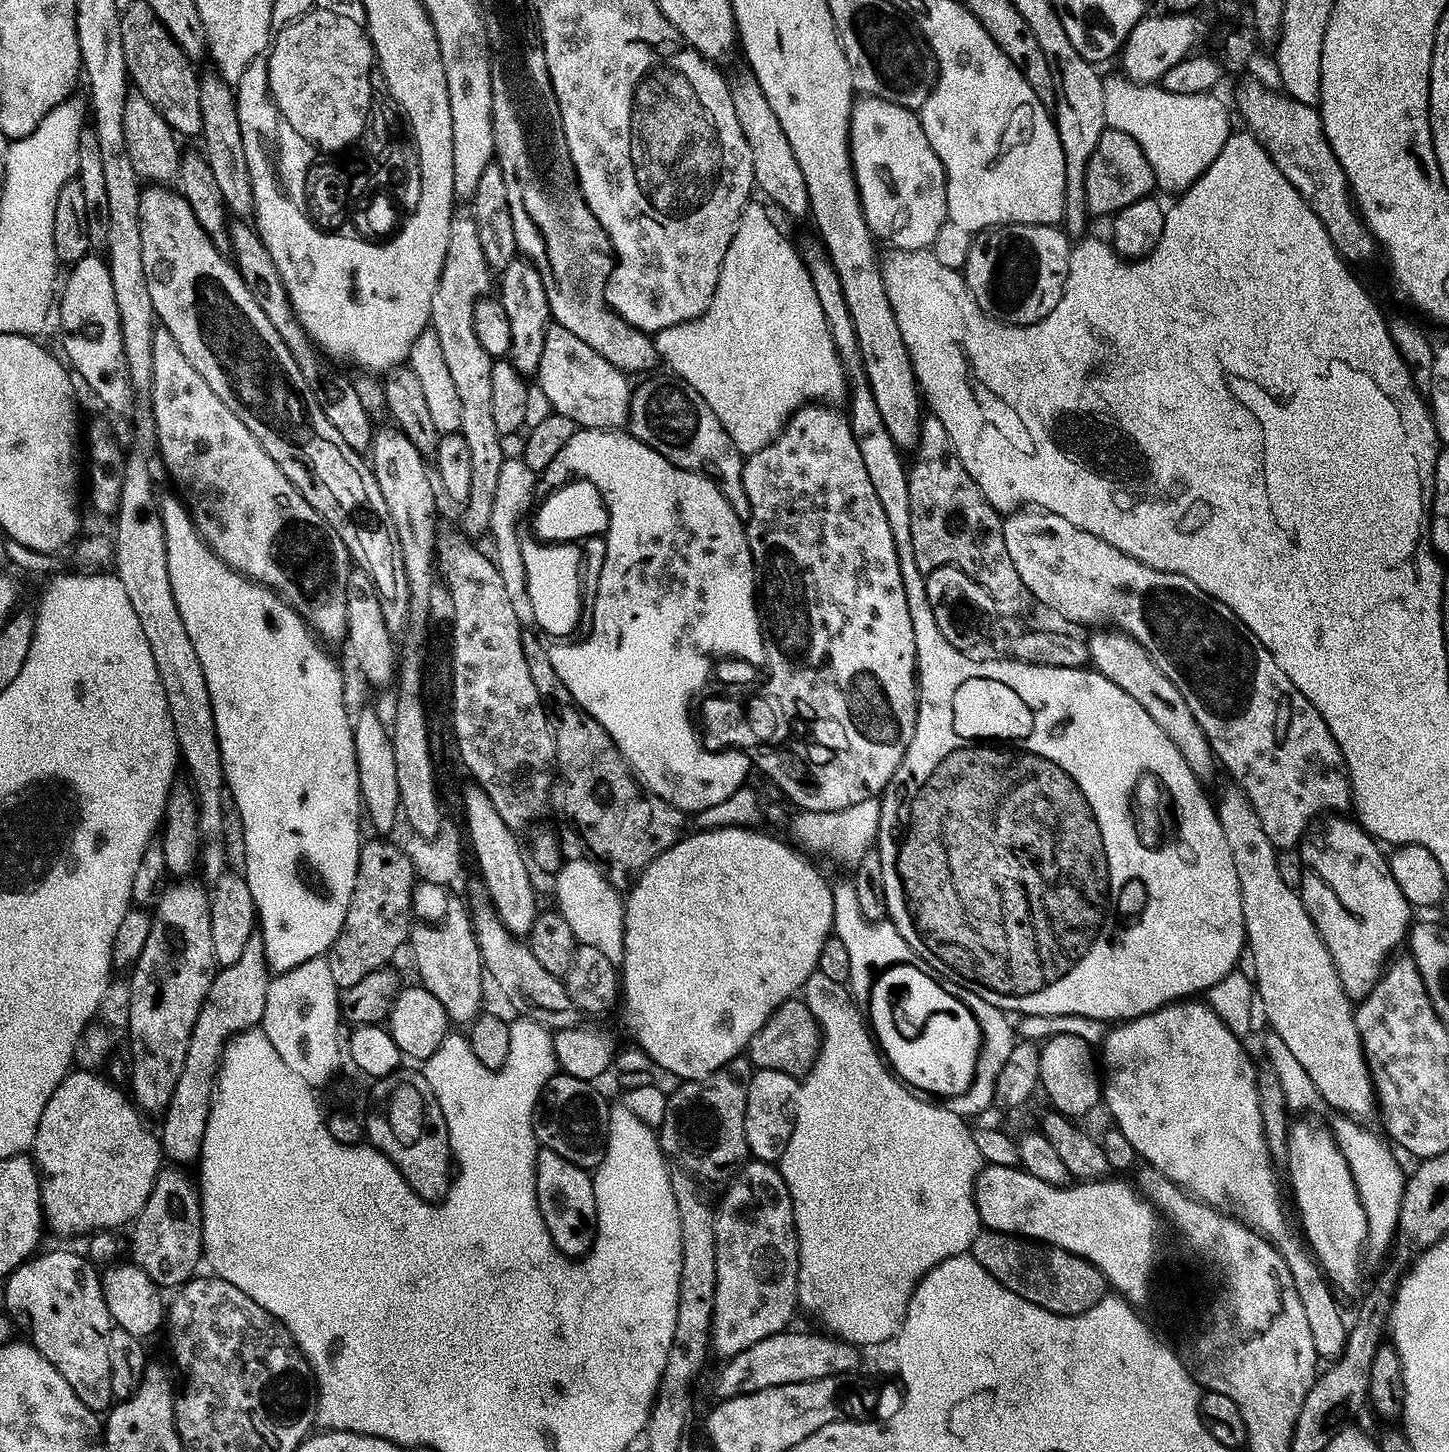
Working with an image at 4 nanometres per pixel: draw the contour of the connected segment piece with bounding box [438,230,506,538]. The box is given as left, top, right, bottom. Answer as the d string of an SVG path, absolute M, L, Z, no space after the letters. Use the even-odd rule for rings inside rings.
M460 231L450 234L450 246L446 250L444 269L440 275L438 289L438 331L442 346L442 355L454 378L458 398L462 402L461 429L470 449L470 494L463 505L459 531L468 538L477 538L490 529L490 514L493 512L494 493L498 486L498 477L506 459L502 448L502 436L494 422L490 391L490 370L494 357L478 342L472 325L472 312L476 301L485 295L484 288L494 284L494 273L488 267L486 254L482 254L482 245L474 234L462 239Z

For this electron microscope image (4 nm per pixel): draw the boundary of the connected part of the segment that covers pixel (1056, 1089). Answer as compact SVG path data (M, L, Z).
M1058 1034L1051 1036L1050 1039L1043 1041L1040 1050L1040 1082L1039 1087L1044 1088L1048 1095L1048 1100L1055 1111L1069 1118L1081 1118L1091 1110L1095 1104L1099 1105L1102 1100L1102 1080L1098 1075L1098 1064L1092 1061L1092 1048L1087 1039L1074 1034Z

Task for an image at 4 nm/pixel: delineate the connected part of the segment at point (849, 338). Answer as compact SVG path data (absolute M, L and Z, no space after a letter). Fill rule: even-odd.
M802 235L798 242L796 241L796 248L800 254L800 259L803 261L807 272L810 274L811 284L814 286L815 293L818 294L818 300L822 305L822 312L826 315L827 326L831 332L832 341L835 344L835 350L839 354L839 360L843 364L845 376L848 379L848 400L849 402L851 401L850 410L848 409L847 413L848 422L852 426L854 442L858 442L858 450L862 454L862 463L866 465L866 474L870 474L870 482L874 486L875 492L878 493L878 502L882 502L882 510L886 510L886 522L890 522L890 534L894 534L894 550L898 554L898 570L902 570L902 586L906 590L906 606L910 610L910 626L914 626L916 674L918 677L916 729L914 730L914 738L910 738L910 746L906 750L906 754L902 758L898 770L894 770L890 782L885 786L882 795L879 797L880 829L876 835L876 843L874 845L875 851L879 852L881 858L882 882L885 883L885 904L888 907L887 919L891 920L892 925L898 930L898 934L902 934L902 938L906 938L906 942L910 942L912 949L926 962L930 962L930 966L938 974L942 974L946 978L950 978L950 982L954 982L958 986L962 986L966 990L978 994L978 998L986 998L986 1002L990 1002L990 1006L999 1008L1008 1014L1013 1014L1012 1012L1016 1012L1015 1014L1019 1014L1020 1016L1033 1016L1034 1014L1046 1014L1047 1016L1078 1014L1079 1016L1085 1016L1091 1020L1123 1022L1132 1020L1136 1016L1145 1016L1151 1012L1156 1012L1166 1004L1180 1002L1185 998L1192 998L1197 994L1207 993L1208 989L1213 988L1219 980L1226 978L1226 974L1230 974L1234 971L1239 962L1241 953L1244 952L1246 948L1244 919L1242 918L1242 890L1238 882L1238 870L1234 866L1234 854L1230 850L1230 842L1226 842L1226 834L1222 830L1219 811L1214 807L1213 801L1212 804L1208 801L1207 794L1200 789L1203 788L1202 781L1192 773L1190 766L1186 766L1186 758L1182 758L1178 754L1178 746L1174 746L1174 742L1170 742L1170 738L1166 738L1162 726L1158 726L1158 722L1154 722L1154 718L1150 718L1150 714L1146 714L1146 710L1142 710L1142 706L1138 706L1138 702L1134 702L1134 698L1130 698L1130 694L1126 694L1126 690L1118 690L1118 686L1114 686L1114 682L1110 682L1110 678L1106 678L1101 672L1089 670L1087 667L1060 669L1058 666L1027 664L1025 661L1015 658L1008 658L1008 660L975 660L975 655L959 652L957 648L950 646L950 642L946 642L946 638L942 638L942 630L938 630L938 621L934 619L934 606L930 606L930 598L926 594L926 582L924 581L926 573L922 570L918 570L918 562L914 558L914 542L910 542L909 469L906 467L906 460L904 464L903 458L900 457L903 456L901 449L896 447L890 430L886 430L886 422L882 422L882 414L879 413L877 403L873 400L873 392L870 390L864 364L861 362L861 352L857 342L857 334L854 330L853 320L850 318L849 308L846 306L845 296L842 294L841 280L838 278L837 272L833 268L827 248L824 247L823 241L817 235ZM1144 775L1148 775L1152 780L1148 780L1145 784L1140 784L1136 788L1136 783L1138 783ZM1163 836L1164 848L1147 848L1147 846L1144 845L1144 840L1160 840Z

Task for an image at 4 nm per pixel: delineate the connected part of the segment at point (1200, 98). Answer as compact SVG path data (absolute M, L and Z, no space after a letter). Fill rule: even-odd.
M1123 74L1104 76L1106 125L1130 134L1142 146L1159 187L1183 194L1216 161L1228 141L1228 116L1216 94L1170 94L1165 88L1138 84Z

